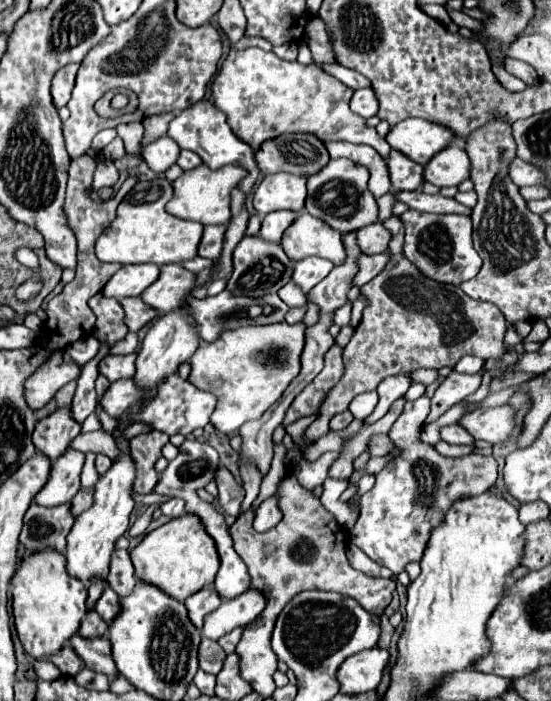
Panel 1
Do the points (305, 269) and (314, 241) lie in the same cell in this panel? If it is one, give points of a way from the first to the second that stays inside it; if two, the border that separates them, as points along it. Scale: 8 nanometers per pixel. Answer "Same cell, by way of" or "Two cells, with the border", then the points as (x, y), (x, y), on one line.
Two cells, with the border (294, 262), (312, 256), (319, 256), (320, 258), (326, 259), (327, 261), (330, 261), (332, 264), (335, 265)

